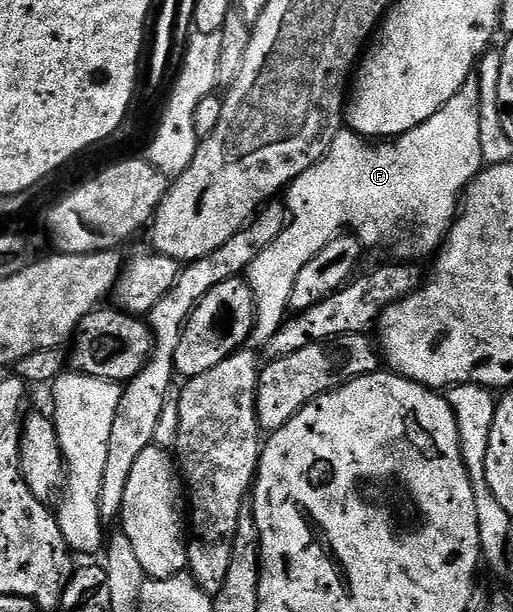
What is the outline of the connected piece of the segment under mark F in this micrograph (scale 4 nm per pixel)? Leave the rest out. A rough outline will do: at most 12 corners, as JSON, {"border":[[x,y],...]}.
{"border":[[479,80],[370,144],[342,128],[247,271],[248,345],[342,232],[436,255],[483,169]]}

